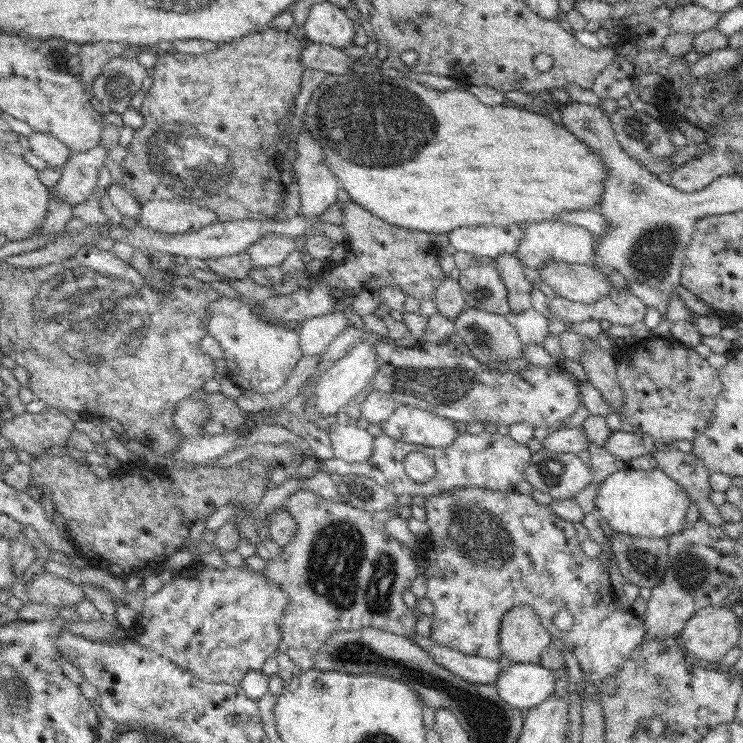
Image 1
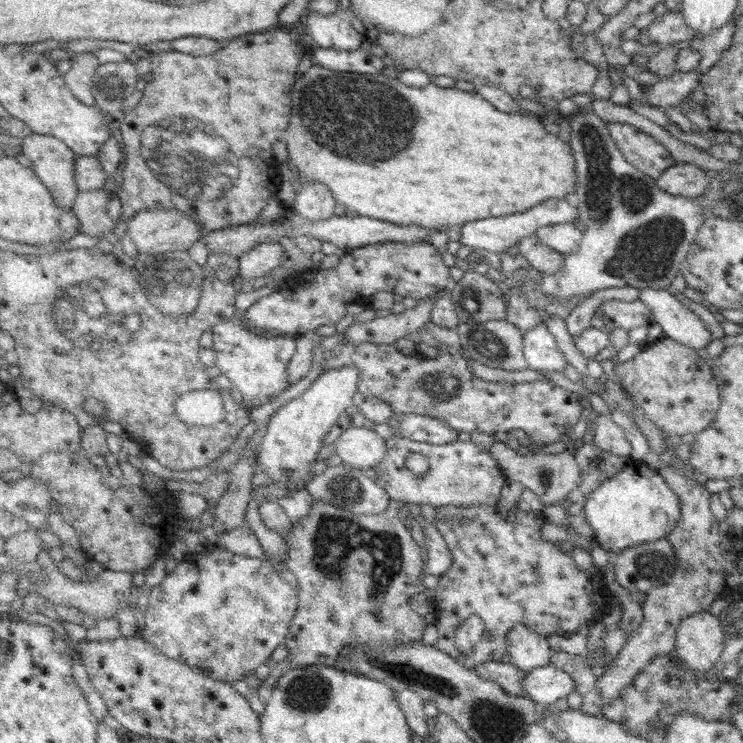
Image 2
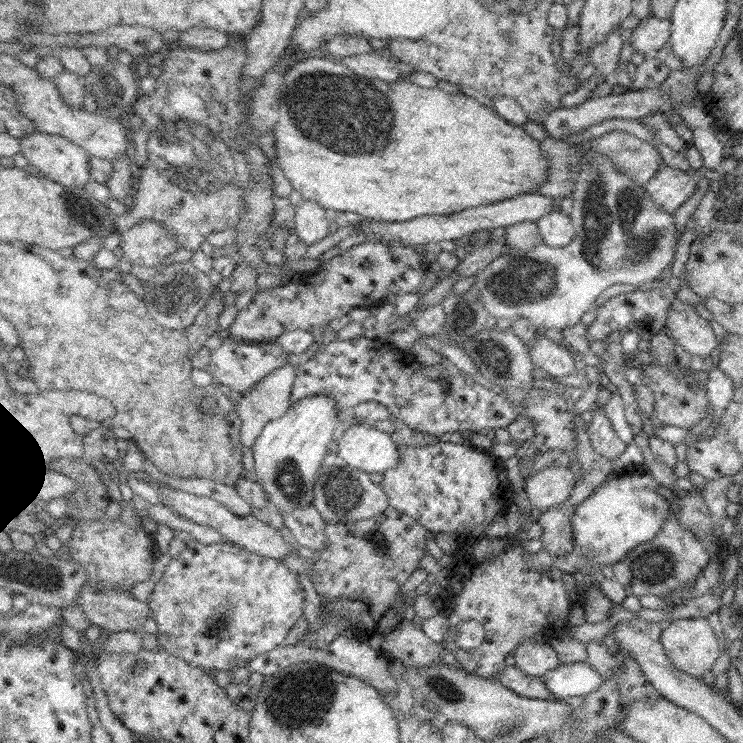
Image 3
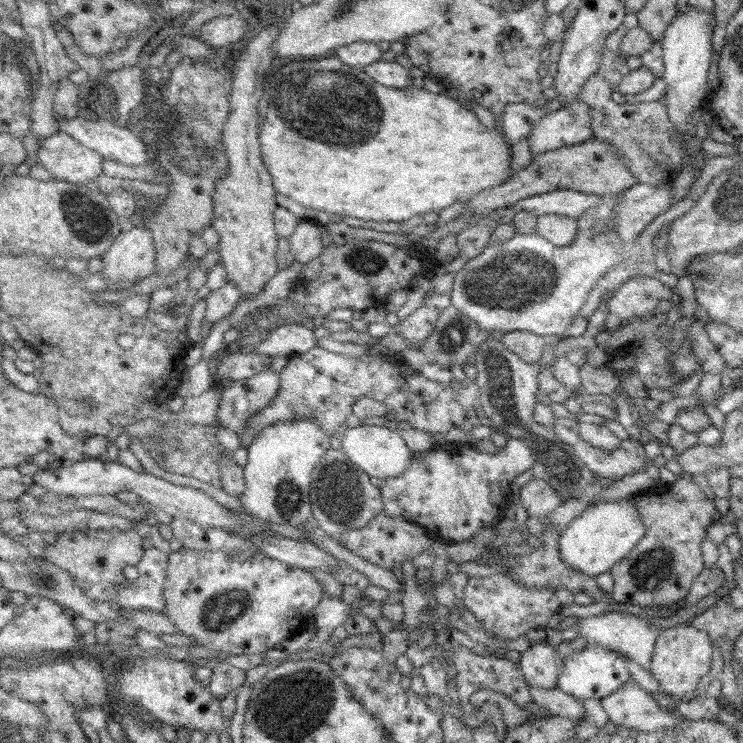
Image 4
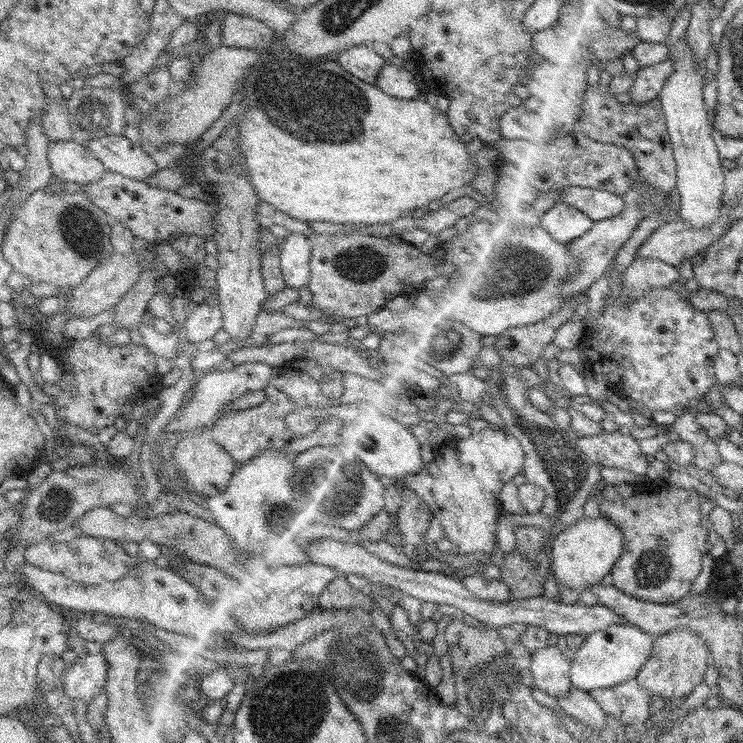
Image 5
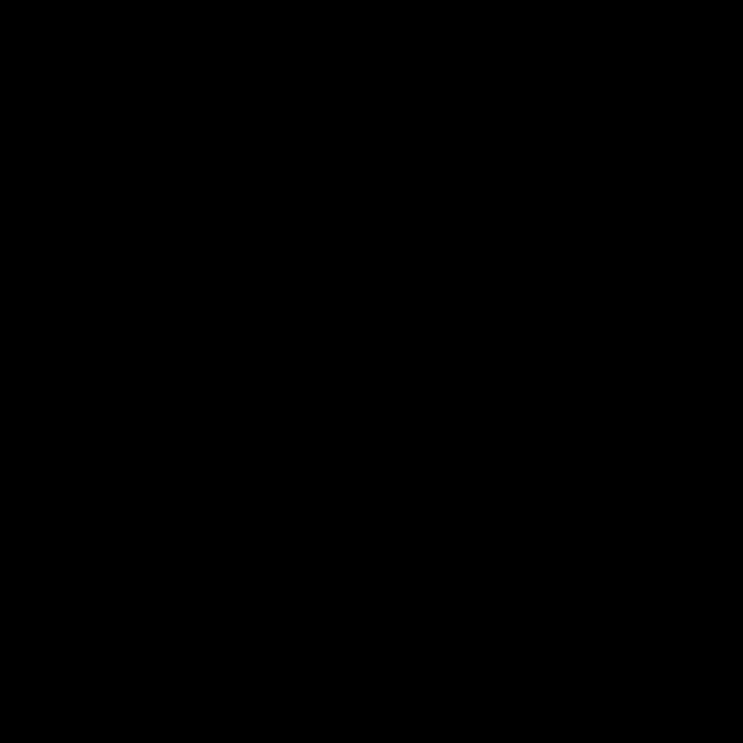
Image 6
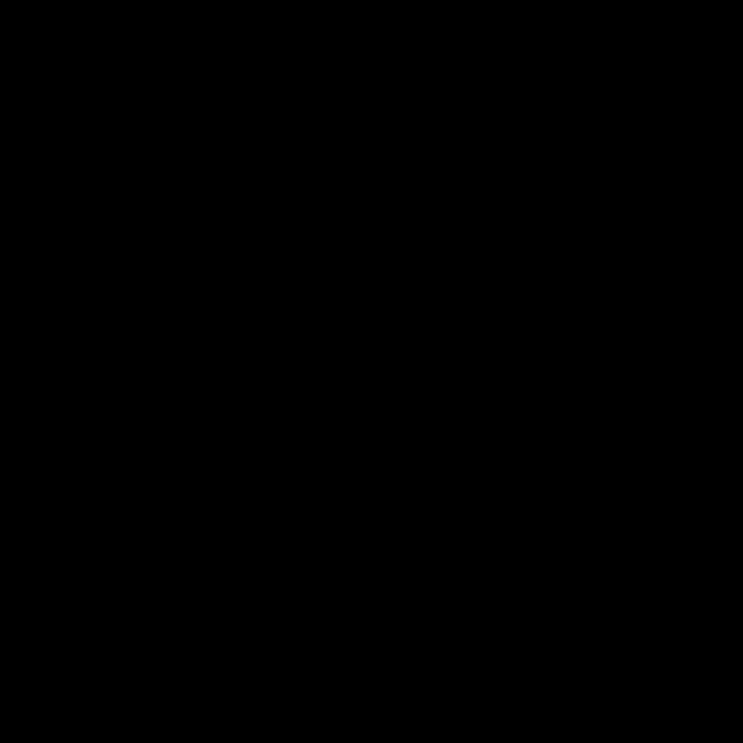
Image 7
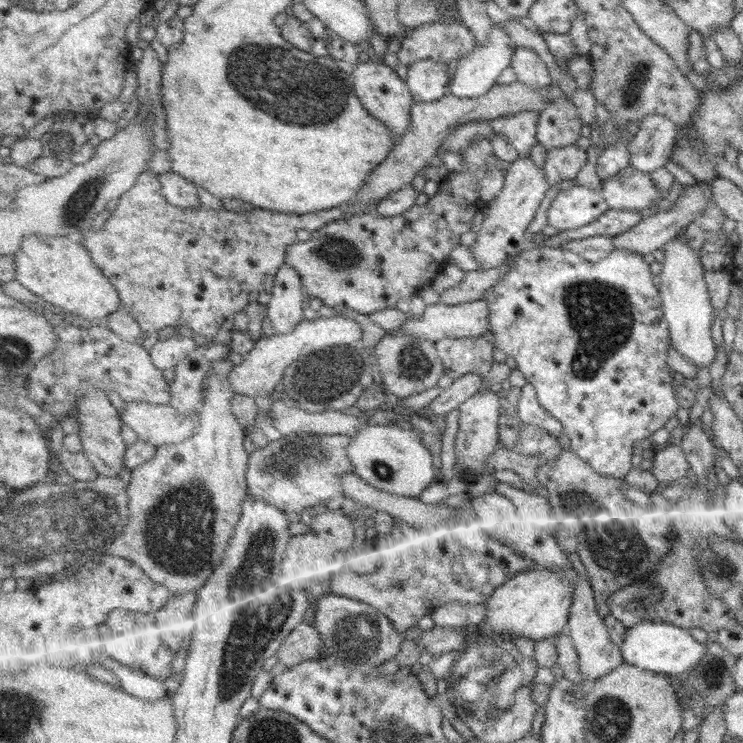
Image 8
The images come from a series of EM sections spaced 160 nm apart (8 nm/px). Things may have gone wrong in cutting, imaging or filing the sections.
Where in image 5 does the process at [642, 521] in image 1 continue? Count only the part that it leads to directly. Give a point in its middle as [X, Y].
[583, 556]

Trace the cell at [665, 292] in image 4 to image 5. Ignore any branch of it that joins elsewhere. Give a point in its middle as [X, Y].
[642, 275]

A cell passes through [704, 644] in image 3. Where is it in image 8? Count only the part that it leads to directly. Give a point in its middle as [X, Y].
[632, 715]

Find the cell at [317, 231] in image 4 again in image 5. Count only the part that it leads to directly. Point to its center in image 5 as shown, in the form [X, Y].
[298, 252]

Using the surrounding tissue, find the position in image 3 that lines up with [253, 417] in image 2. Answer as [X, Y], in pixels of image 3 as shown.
[253, 417]

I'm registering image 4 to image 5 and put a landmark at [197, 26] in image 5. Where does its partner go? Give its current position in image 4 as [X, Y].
[200, 20]

